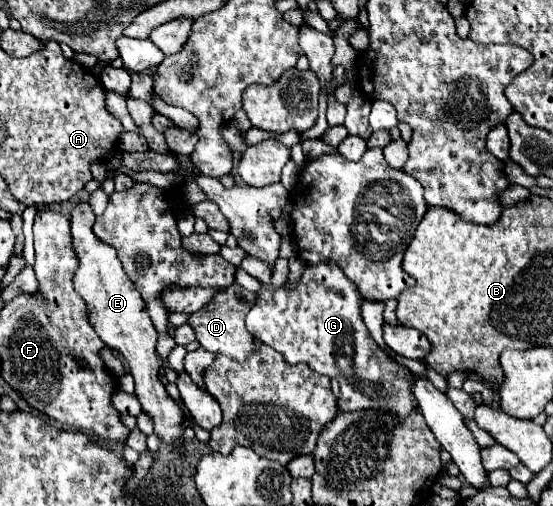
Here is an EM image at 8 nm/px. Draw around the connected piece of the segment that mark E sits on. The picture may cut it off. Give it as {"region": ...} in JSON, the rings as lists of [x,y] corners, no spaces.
{"region":[[[78,202],[70,210],[70,228],[72,228],[72,248],[78,256],[78,270],[74,274],[74,288],[76,292],[86,300],[88,304],[88,320],[92,322],[96,334],[104,340],[104,344],[116,352],[120,352],[128,364],[130,374],[136,382],[136,396],[142,404],[142,410],[152,416],[154,420],[154,432],[160,436],[166,444],[182,444],[180,436],[184,432],[182,428],[182,410],[176,406],[176,402],[166,394],[164,384],[160,382],[160,360],[156,354],[156,338],[158,332],[148,316],[148,310],[144,306],[144,300],[140,298],[140,292],[136,292],[134,284],[122,270],[122,264],[116,256],[116,250],[96,238],[92,232],[92,226],[96,222],[96,216],[92,212],[92,206],[86,202]]]}

